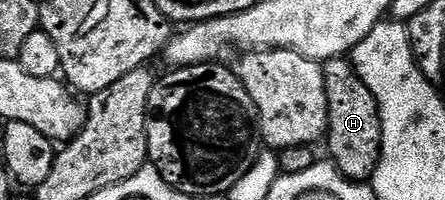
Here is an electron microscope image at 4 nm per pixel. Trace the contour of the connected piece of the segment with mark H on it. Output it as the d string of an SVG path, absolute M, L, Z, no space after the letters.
M348 57L330 58L324 63L323 69L327 88L327 112L329 113L328 157L339 168L339 172L343 172L345 178L350 178L352 182L368 183L373 177L381 155L381 121L379 120L379 108L375 104L375 96L371 96L371 88L363 84L359 72L353 67Z

